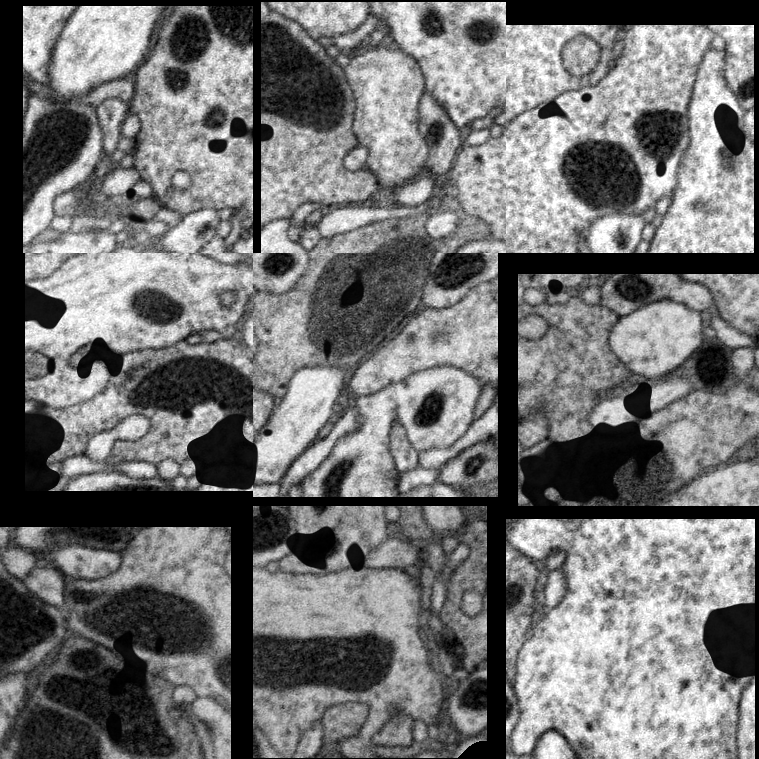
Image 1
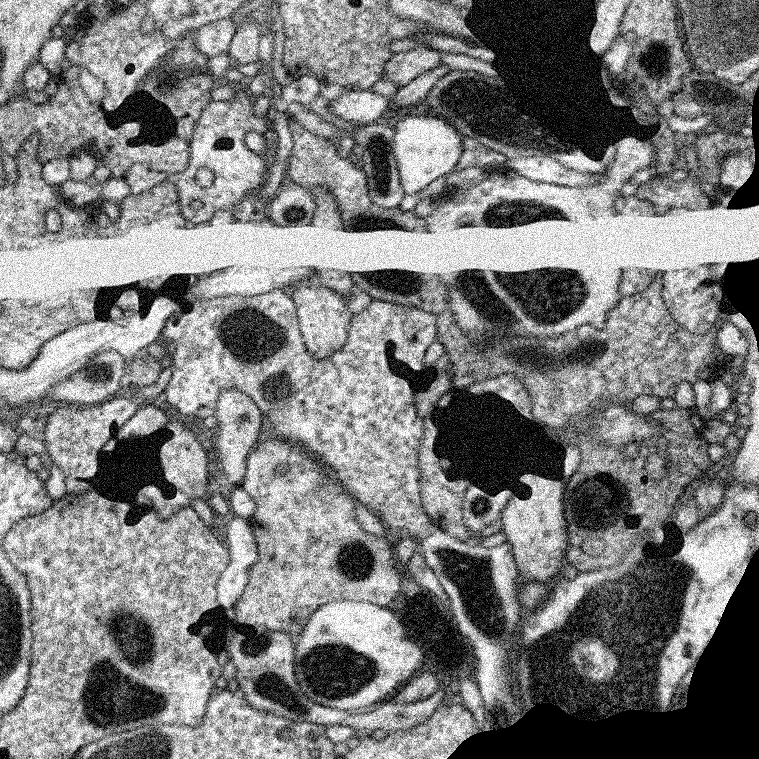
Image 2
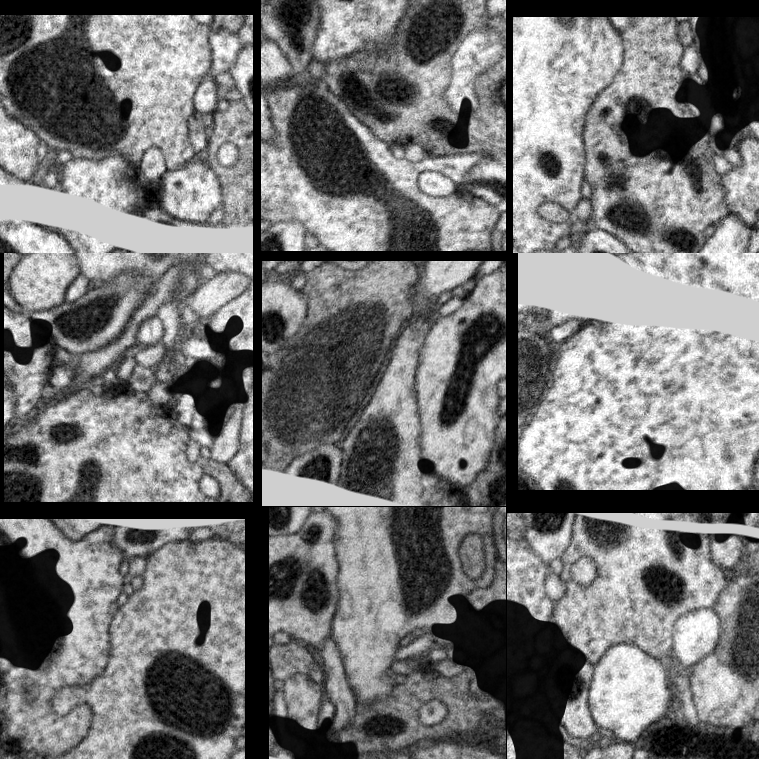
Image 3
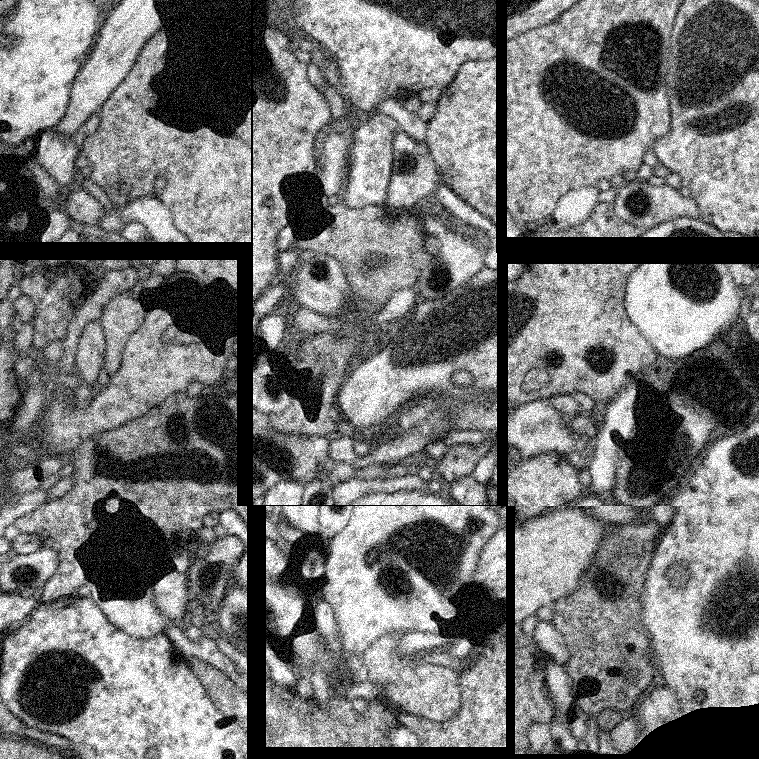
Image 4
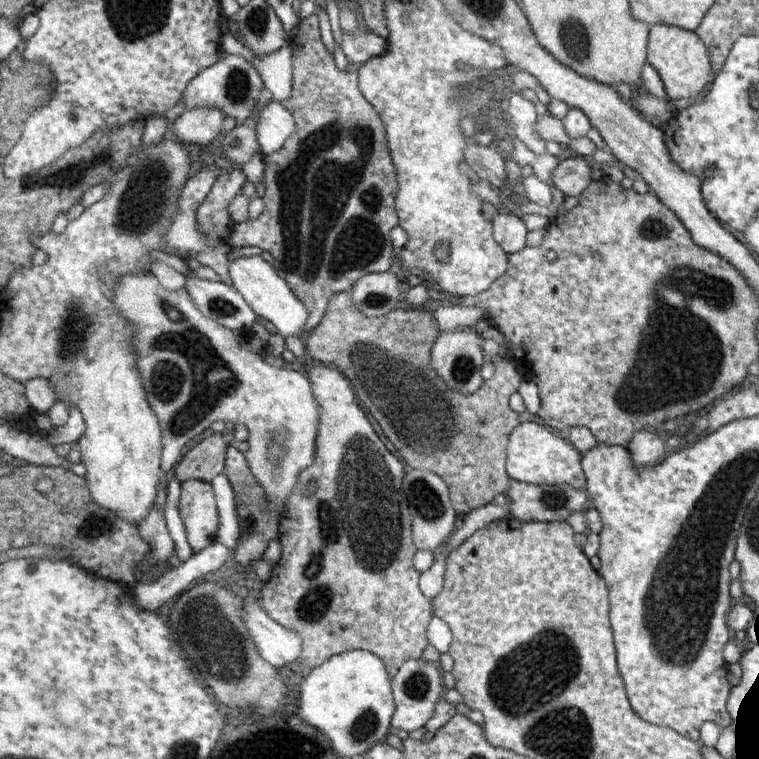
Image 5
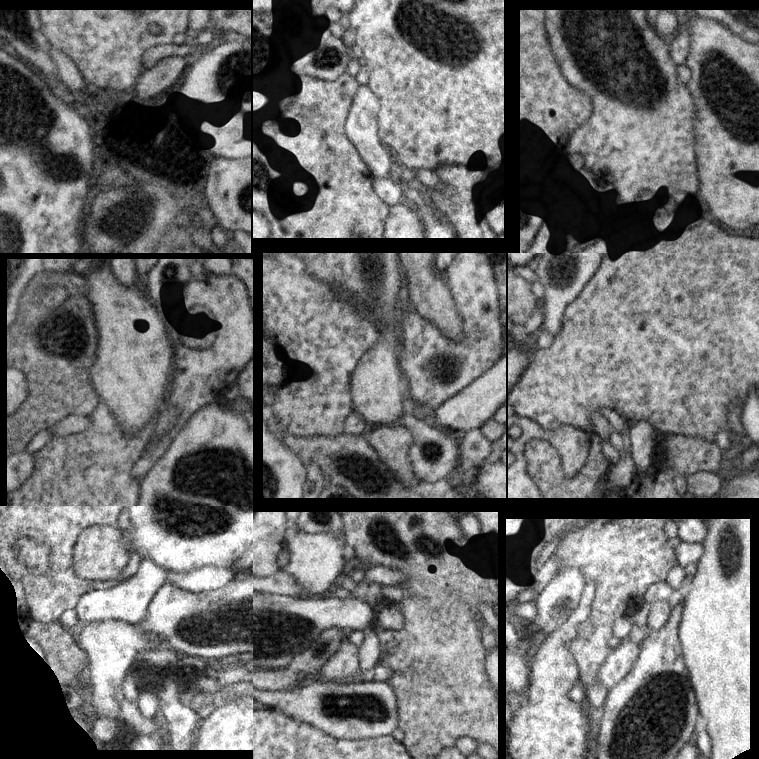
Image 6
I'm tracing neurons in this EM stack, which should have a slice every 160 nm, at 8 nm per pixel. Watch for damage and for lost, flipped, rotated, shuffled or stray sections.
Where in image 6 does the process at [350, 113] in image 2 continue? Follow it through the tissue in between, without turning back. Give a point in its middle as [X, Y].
[252, 613]

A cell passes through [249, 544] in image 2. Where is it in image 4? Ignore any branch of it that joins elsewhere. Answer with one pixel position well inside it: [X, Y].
[571, 211]

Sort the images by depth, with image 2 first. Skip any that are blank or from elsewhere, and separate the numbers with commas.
2, 6, 4, 5, 3, 1

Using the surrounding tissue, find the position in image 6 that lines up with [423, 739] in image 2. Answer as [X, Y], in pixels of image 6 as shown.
[127, 42]

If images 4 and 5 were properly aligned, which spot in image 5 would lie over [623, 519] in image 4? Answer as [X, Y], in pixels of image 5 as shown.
[136, 578]

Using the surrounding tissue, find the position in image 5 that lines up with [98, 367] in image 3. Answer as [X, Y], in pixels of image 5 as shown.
[628, 157]

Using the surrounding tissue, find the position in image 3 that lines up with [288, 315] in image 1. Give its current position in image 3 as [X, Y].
[329, 301]

